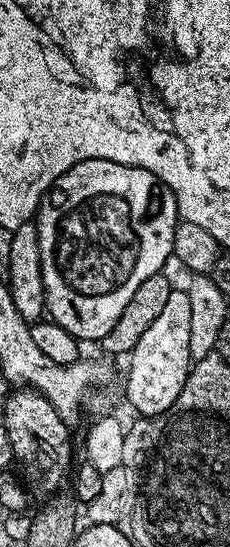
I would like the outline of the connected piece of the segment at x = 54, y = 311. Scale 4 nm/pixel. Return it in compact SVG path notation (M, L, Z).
M86 159L73 169L66 171L50 189L44 193L42 201L39 203L39 210L33 216L33 222L37 229L39 238L39 249L41 251L41 277L45 287L45 297L47 298L47 311L50 318L58 323L62 330L69 332L75 339L86 341L95 339L102 341L105 333L117 325L117 317L121 317L125 305L129 305L129 297L133 297L133 292L137 290L137 285L145 281L145 277L153 277L160 274L165 261L173 254L173 233L176 223L180 222L177 201L173 193L163 182L153 173L149 173L143 167L133 165L121 165L117 161L105 161L104 159Z

